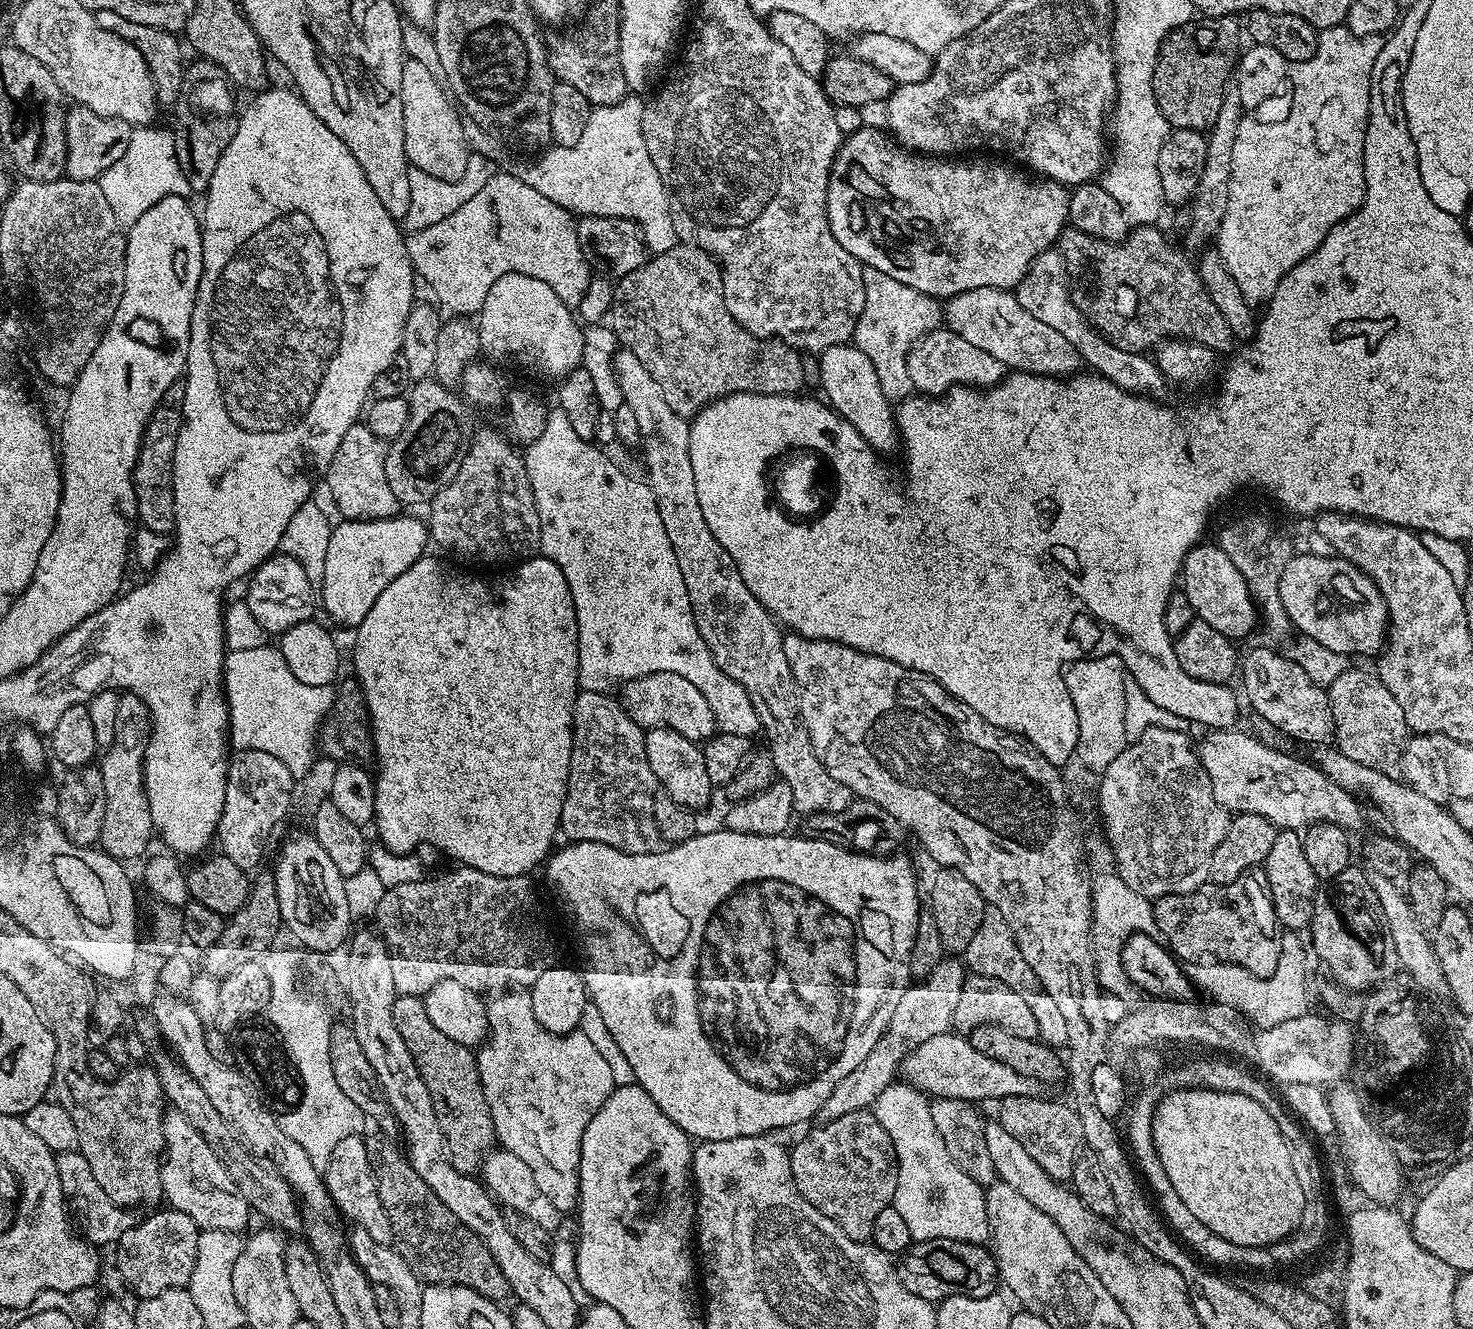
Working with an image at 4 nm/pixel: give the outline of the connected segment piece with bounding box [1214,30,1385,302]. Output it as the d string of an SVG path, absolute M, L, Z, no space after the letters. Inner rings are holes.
M1324 30L1317 35L1316 53L1308 60L1301 60L1291 69L1290 92L1292 88L1292 109L1285 120L1277 124L1248 124L1241 122L1238 126L1238 134L1234 138L1234 162L1230 162L1230 202L1226 202L1226 214L1222 218L1220 235L1216 237L1214 244L1222 254L1222 262L1226 262L1226 270L1230 270L1230 278L1238 282L1238 290L1249 302L1267 302L1274 294L1278 282L1298 262L1302 262L1310 254L1318 250L1318 246L1330 234L1330 230L1336 224L1340 224L1347 216L1358 211L1364 205L1364 192L1367 190L1364 177L1364 143L1366 142L1366 126L1368 125L1368 107L1370 106L1370 86L1372 85L1372 71L1378 54L1382 54L1384 36L1359 36L1347 30Z

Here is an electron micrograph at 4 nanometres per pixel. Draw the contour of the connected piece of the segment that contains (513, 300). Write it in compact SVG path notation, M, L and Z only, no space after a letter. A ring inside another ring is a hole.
M511 272L502 274L490 286L478 313L480 346L489 361L505 360L520 368L533 368L544 376L562 378L581 367L583 358L583 331L574 315L538 278Z

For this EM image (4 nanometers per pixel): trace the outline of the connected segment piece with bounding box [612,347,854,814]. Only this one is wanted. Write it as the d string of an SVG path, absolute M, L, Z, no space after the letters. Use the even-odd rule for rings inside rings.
M621 347L613 358L612 368L618 386L621 387L623 405L632 411L631 415L640 431L639 443L644 443L644 464L648 467L646 483L652 488L658 514L662 514L662 526L666 526L670 546L674 546L674 554L678 558L678 566L682 566L686 594L690 594L690 606L698 634L702 634L702 642L706 642L720 669L730 674L730 678L734 678L734 682L741 684L746 694L750 694L750 702L754 702L754 712L760 719L760 728L768 735L766 748L774 758L777 777L784 780L794 794L793 809L800 814L842 811L852 803L854 797L849 788L838 782L838 778L830 778L826 766L814 754L808 731L804 729L804 721L800 718L800 699L793 687L794 674L790 674L790 662L786 662L785 633L776 617L764 609L762 602L758 602L754 594L750 594L730 554L722 550L716 533L710 530L710 526L706 526L706 518L702 518L702 502L698 502L698 486L694 482L694 466L690 462L689 421L670 410L662 389L658 387L658 382L654 382L654 374L650 374L650 370L646 370L646 366L642 366L642 362L634 358L631 350Z

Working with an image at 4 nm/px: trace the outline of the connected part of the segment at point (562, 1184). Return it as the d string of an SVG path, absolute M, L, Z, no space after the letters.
M511 990L499 993L495 998L487 1001L486 1011L488 1014L488 1039L480 1045L475 1053L475 1058L476 1069L482 1082L482 1094L486 1094L486 1102L490 1106L490 1118L494 1122L496 1140L503 1151L514 1154L517 1158L522 1158L522 1162L526 1162L526 1166L530 1166L531 1172L534 1173L534 1182L538 1182L538 1190L542 1190L542 1194L546 1194L547 1200L559 1212L568 1214L571 1208L573 1211L577 1207L580 1199L582 1134L586 1134L586 1126L590 1122L590 1118L594 1118L594 1114L598 1114L602 1102L606 1102L606 1098L612 1093L612 1089L617 1087L614 1075L611 1074L609 1063L605 1061L601 1051L598 1050L597 1046L594 1046L594 1043L583 1032L577 1030L566 1034L550 1034L546 1030L546 1026L542 1026L538 1022L538 1018L534 1018L534 1006L530 1004L530 995L527 991Z

